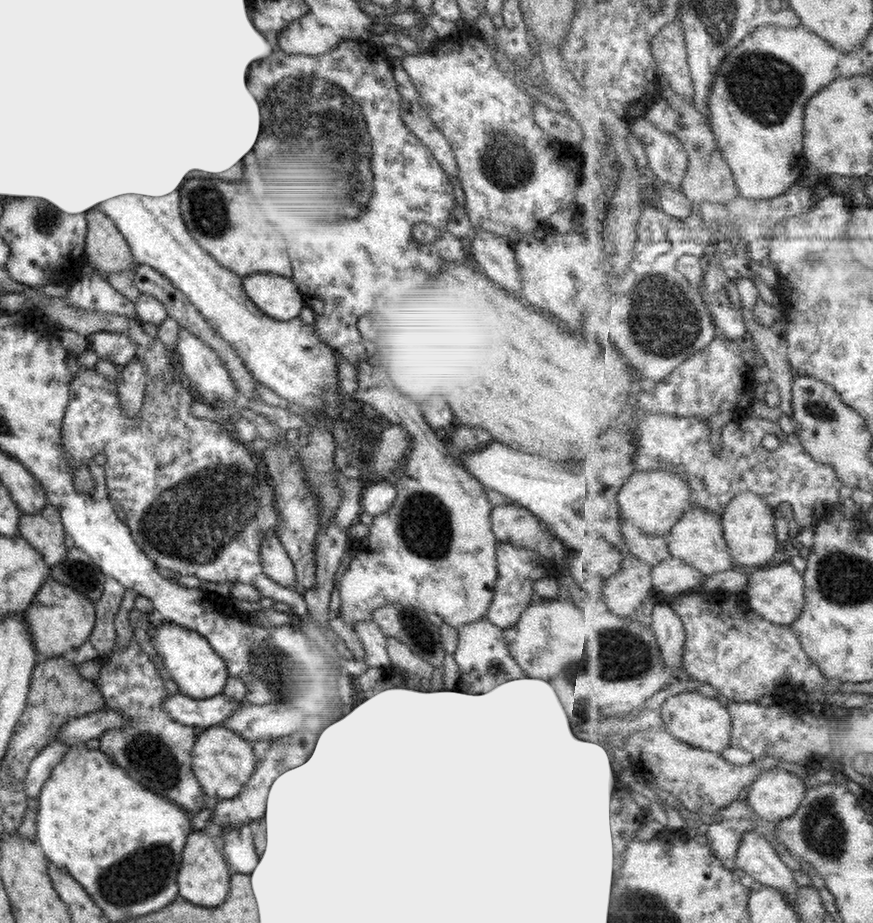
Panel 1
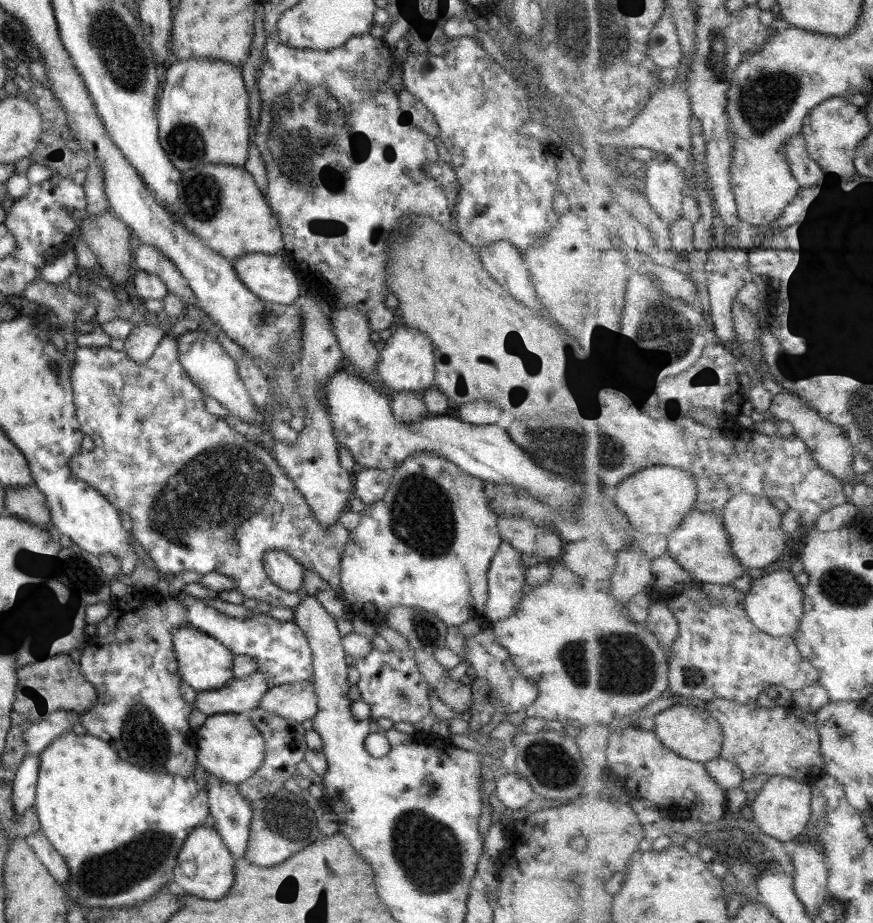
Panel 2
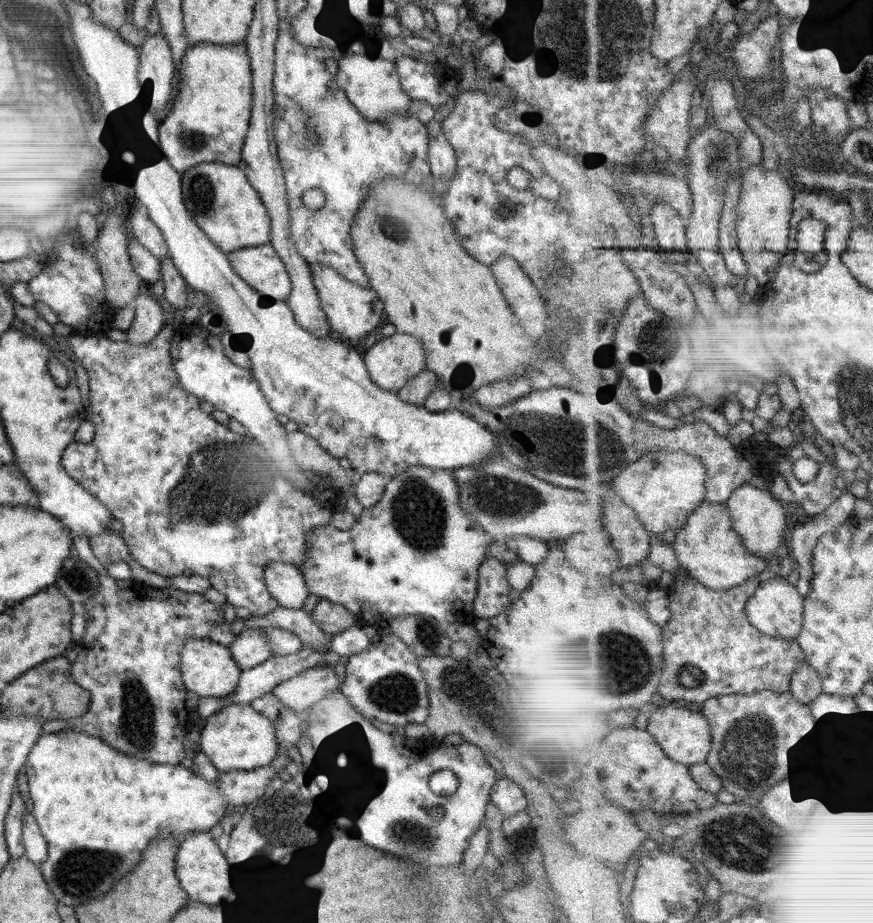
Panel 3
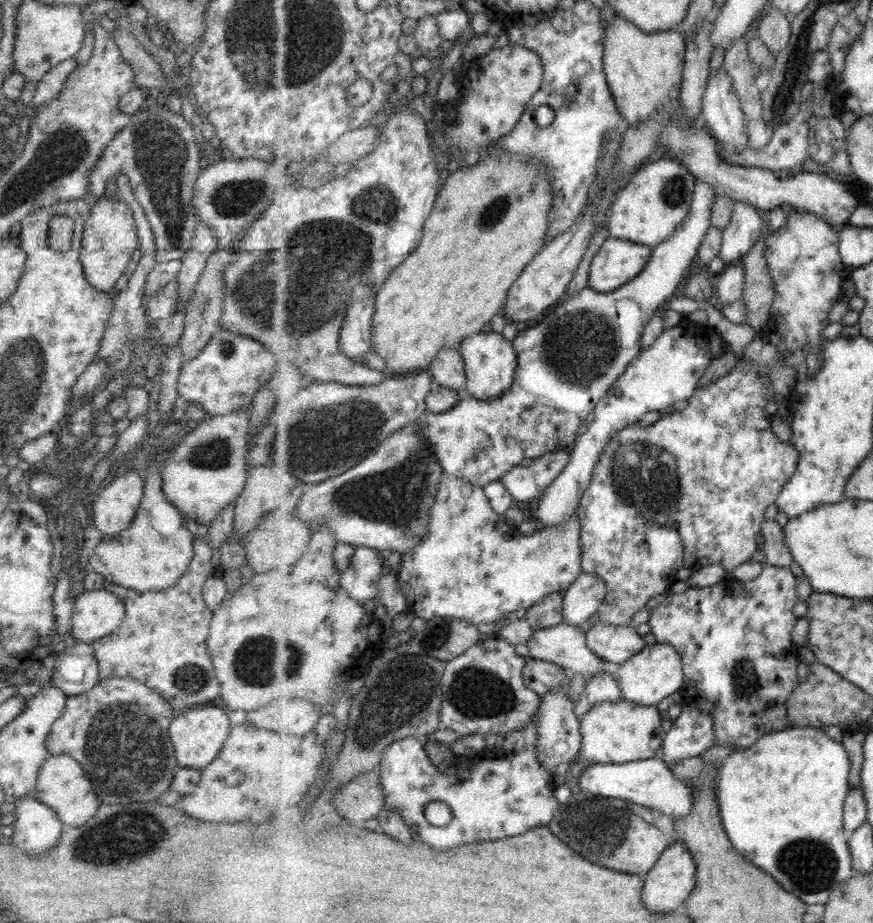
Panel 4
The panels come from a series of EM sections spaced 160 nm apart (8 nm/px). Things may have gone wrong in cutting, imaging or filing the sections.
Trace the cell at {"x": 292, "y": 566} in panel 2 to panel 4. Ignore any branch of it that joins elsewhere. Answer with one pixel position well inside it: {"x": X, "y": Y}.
{"x": 582, "y": 601}

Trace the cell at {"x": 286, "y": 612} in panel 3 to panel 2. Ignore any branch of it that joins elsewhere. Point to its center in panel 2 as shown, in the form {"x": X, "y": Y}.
{"x": 414, "y": 815}

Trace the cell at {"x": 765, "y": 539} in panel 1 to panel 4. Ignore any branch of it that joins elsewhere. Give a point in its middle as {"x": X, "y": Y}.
{"x": 113, "y": 507}

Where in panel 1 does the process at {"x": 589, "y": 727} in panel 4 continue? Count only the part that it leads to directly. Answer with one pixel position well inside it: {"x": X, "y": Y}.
{"x": 222, "y": 763}

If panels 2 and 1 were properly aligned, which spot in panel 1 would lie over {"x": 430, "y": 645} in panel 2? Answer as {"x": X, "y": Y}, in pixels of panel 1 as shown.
{"x": 429, "y": 655}

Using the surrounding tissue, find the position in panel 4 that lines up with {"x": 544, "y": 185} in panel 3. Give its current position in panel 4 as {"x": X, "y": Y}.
{"x": 328, "y": 185}

